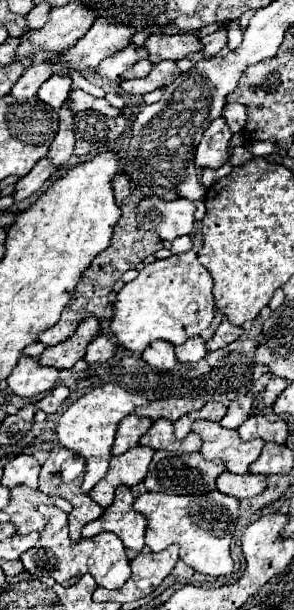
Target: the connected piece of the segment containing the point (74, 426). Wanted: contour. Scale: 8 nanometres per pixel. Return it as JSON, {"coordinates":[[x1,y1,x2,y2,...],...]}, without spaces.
{"coordinates":[[105,384,105,386,91,390,89,394,81,396,75,404,71,404,63,412,63,416,59,418,59,424,57,424,57,436,59,436,59,442,67,450,83,456,87,462,87,470,85,470,85,478,83,478,83,486,81,486,81,490,85,494,107,474,117,424,127,414,131,414,137,406,147,406,147,404,149,404,149,400,141,398,139,394,131,394,117,384]]}

